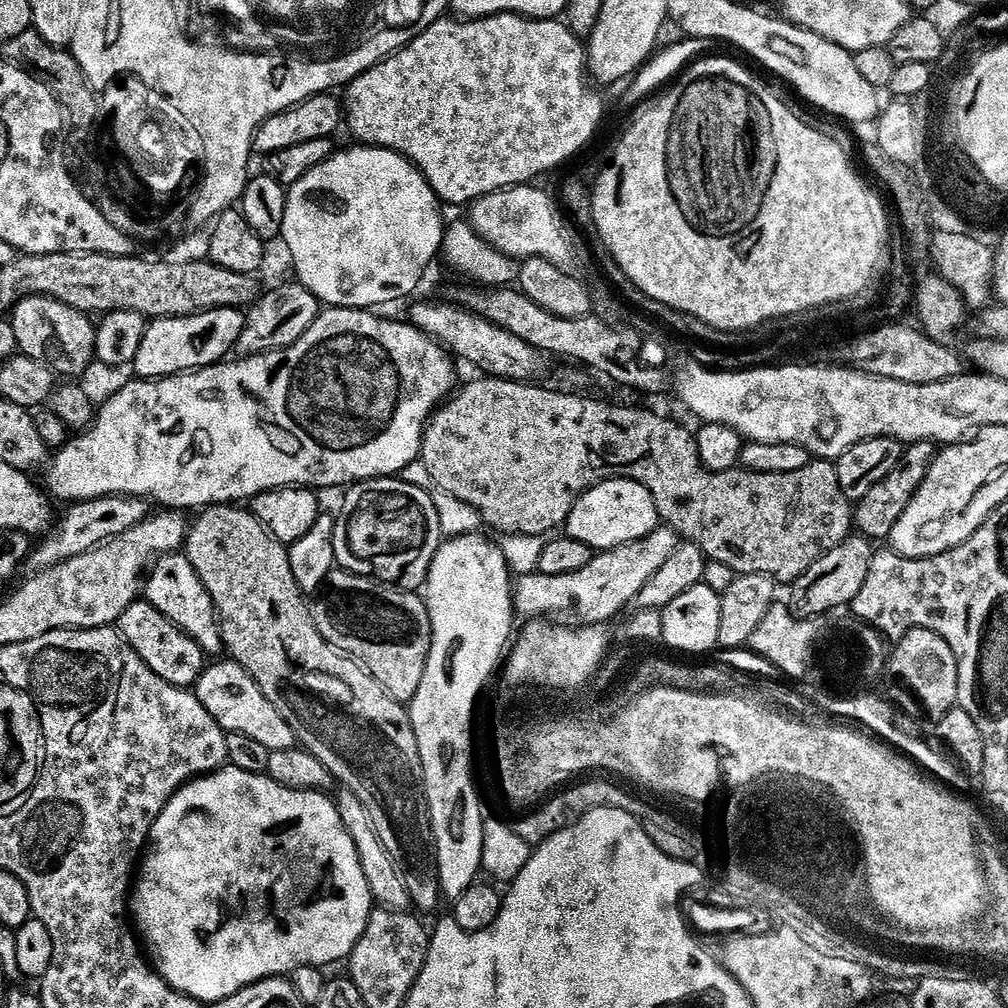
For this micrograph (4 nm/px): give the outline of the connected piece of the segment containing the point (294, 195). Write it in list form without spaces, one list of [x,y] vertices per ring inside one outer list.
[[[355,146],[348,148],[345,152],[333,151],[328,160],[322,161],[316,168],[311,168],[301,180],[287,189],[288,206],[293,213],[301,212],[304,217],[301,220],[285,219],[282,229],[282,241],[288,247],[288,252],[292,255],[292,260],[296,263],[295,279],[304,287],[310,289],[315,296],[320,299],[321,305],[334,308],[363,308],[365,310],[379,309],[379,304],[392,304],[395,300],[404,300],[407,296],[412,296],[420,288],[420,283],[424,280],[424,275],[428,272],[428,267],[435,262],[436,256],[441,255],[446,221],[440,217],[441,201],[438,199],[436,191],[428,184],[424,173],[416,165],[409,162],[404,156],[399,156],[396,152],[388,148],[373,148],[371,146]]]

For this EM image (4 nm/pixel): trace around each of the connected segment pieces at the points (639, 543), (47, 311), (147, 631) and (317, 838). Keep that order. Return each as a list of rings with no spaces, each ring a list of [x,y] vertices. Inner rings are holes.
[[[657,526],[648,536],[643,536],[620,547],[603,549],[593,555],[591,562],[584,568],[562,575],[546,575],[539,572],[526,574],[515,579],[513,585],[513,600],[515,611],[524,618],[544,618],[550,614],[560,614],[568,611],[572,604],[576,606],[576,612],[580,616],[581,623],[599,624],[607,623],[608,619],[614,617],[622,608],[631,601],[634,602],[640,595],[643,587],[650,582],[650,578],[665,566],[666,560],[674,554],[678,547],[678,533],[667,526]]]
[[[28,296],[16,304],[10,316],[14,330],[17,349],[21,355],[28,356],[38,362],[46,364],[57,375],[64,378],[80,378],[85,370],[95,361],[96,326],[90,322],[91,317],[84,312],[74,310],[65,303],[50,299],[49,296]]]
[[[138,598],[121,614],[118,621],[118,631],[124,641],[136,651],[139,656],[166,682],[179,688],[191,689],[197,678],[204,673],[206,667],[206,654],[200,649],[200,644],[194,642],[176,623],[166,614],[150,606],[147,600]]]
[[[225,766],[217,772],[193,778],[173,794],[160,817],[154,822],[150,843],[143,853],[142,863],[130,892],[130,916],[134,921],[135,931],[143,937],[146,944],[148,939],[148,944],[156,955],[158,971],[171,988],[199,1000],[201,1005],[214,1006],[248,984],[269,980],[271,976],[287,977],[302,965],[326,968],[326,965],[338,961],[341,963],[352,955],[358,938],[365,933],[369,916],[374,910],[374,899],[356,846],[340,818],[338,807],[324,796],[327,795],[320,790],[287,788],[271,780],[267,774],[247,772],[233,766]]]

